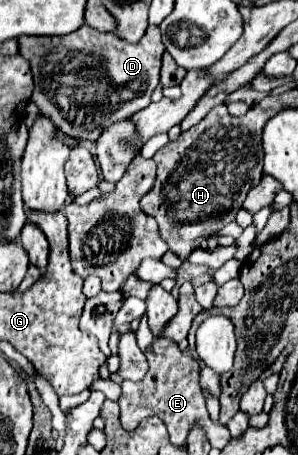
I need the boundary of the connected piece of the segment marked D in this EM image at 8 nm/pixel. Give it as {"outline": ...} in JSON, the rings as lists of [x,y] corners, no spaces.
{"outline":[[[82,25],[76,33],[64,37],[18,37],[18,51],[30,61],[34,77],[32,101],[38,105],[40,113],[66,135],[96,141],[96,137],[100,137],[112,121],[130,117],[150,105],[150,95],[160,83],[164,43],[160,39],[160,29],[154,25],[148,25],[146,35],[138,43],[128,43],[116,33],[100,33],[88,25]]]}

